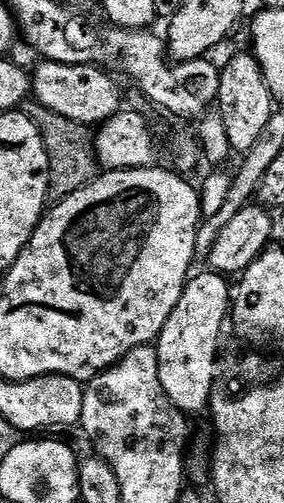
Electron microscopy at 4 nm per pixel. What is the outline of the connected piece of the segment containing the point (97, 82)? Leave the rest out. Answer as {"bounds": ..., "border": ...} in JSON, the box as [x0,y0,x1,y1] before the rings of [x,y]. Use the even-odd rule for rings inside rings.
{"bounds":[31,60,121,126],"border":[[[43,60],[35,65],[31,77],[31,90],[34,103],[53,110],[53,114],[61,114],[61,118],[69,118],[78,124],[97,126],[104,120],[110,120],[121,110],[119,104],[119,88],[115,85],[116,77],[110,71],[94,64],[62,64],[52,60]]]}

